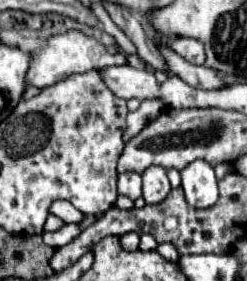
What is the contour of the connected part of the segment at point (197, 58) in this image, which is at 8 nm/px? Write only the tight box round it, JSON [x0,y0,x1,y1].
[171,37,205,65]

